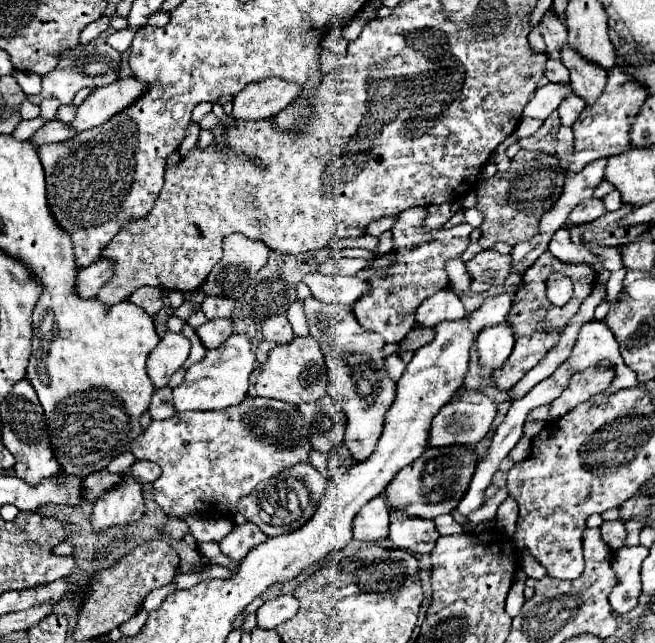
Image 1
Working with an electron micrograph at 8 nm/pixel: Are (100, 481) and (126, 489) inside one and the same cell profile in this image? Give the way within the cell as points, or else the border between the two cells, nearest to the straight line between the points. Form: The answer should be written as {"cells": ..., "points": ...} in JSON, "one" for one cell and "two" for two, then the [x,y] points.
{"cells":"two","points":[[94,503],[103,495],[103,492],[109,491],[111,488],[113,488],[113,486],[119,484],[119,482],[122,480],[122,475]]}

